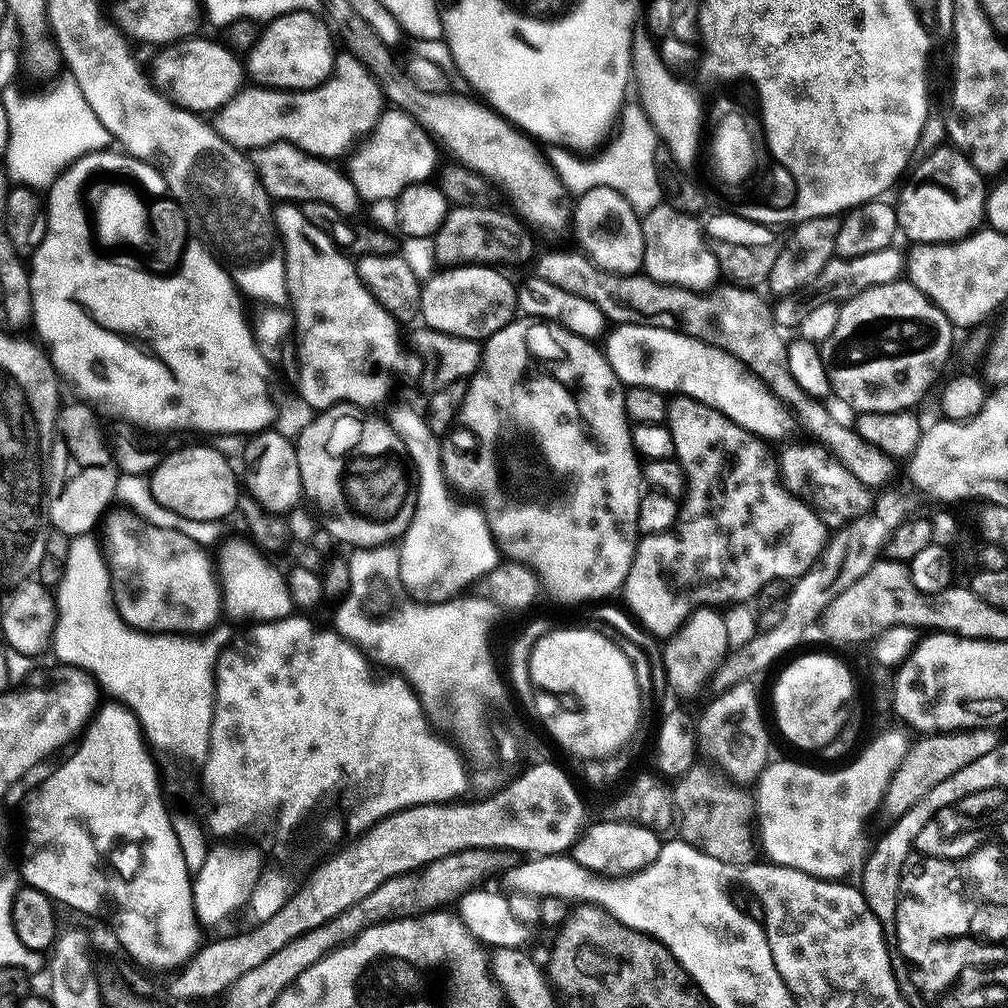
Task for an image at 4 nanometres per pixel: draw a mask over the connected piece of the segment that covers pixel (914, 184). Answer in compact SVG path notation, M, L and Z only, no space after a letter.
M941 146L915 166L916 169L911 169L912 177L910 172L903 181L900 201L894 204L896 222L903 235L905 232L912 242L921 244L946 244L963 240L981 227L985 219L986 180L963 152L952 146Z

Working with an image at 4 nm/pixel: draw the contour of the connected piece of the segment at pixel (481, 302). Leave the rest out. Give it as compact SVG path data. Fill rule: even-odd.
M482 264L448 266L437 276L425 279L420 290L419 319L436 332L487 341L489 336L511 324L518 312L517 285L511 284L499 270L499 267Z

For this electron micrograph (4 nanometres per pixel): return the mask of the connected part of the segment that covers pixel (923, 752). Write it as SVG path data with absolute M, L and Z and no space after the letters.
M966 728L959 732L941 732L928 734L920 741L911 745L907 760L902 767L892 775L892 781L888 784L886 797L887 807L892 807L893 817L899 818L908 809L920 801L934 786L941 784L946 778L950 778L962 766L970 766L970 762L978 762L978 758L990 754L1002 743L996 728Z

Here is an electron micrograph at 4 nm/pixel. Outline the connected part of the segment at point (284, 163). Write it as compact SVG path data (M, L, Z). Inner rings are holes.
M271 144L253 148L250 152L252 167L260 177L260 185L276 202L326 202L345 218L355 217L362 205L362 197L352 185L352 177L335 168L335 163L319 156L311 156L293 144Z

